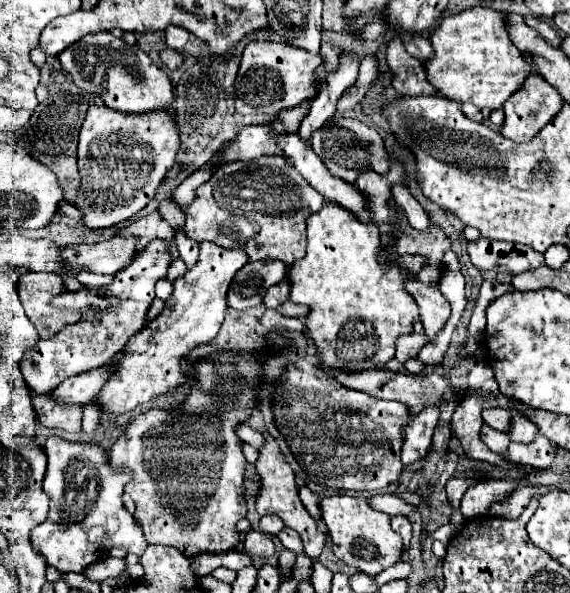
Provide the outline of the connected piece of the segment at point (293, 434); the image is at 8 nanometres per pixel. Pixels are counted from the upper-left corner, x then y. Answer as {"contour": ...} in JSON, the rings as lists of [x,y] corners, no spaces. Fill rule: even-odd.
{"contour":[[[313,355],[309,361],[301,357],[289,363],[273,399],[275,423],[311,481],[333,489],[381,491],[399,479],[403,427],[411,417],[407,405],[381,401],[339,385],[315,367]]]}

